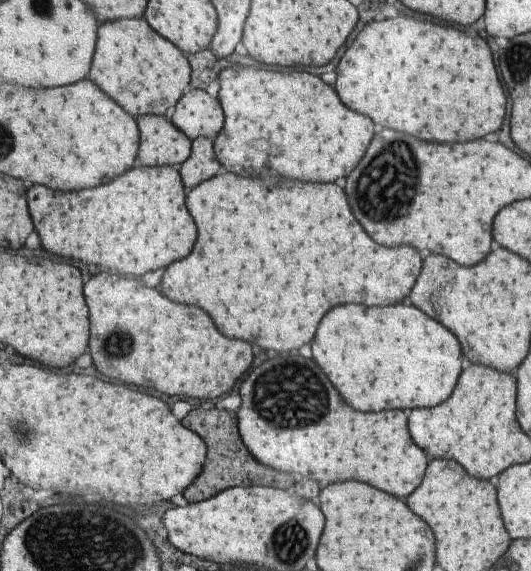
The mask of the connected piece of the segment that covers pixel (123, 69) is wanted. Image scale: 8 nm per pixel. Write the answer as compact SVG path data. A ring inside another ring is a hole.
M144 18L104 22L97 30L92 66L94 70L90 70L90 78L94 78L110 98L122 102L134 117L164 117L168 108L176 106L185 96L192 78L185 52L168 42L167 38L162 38Z

